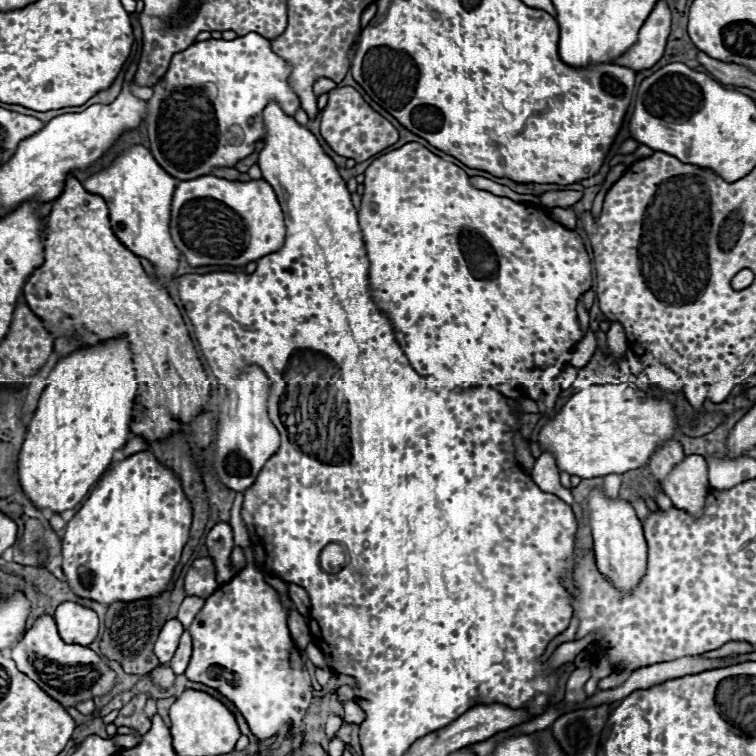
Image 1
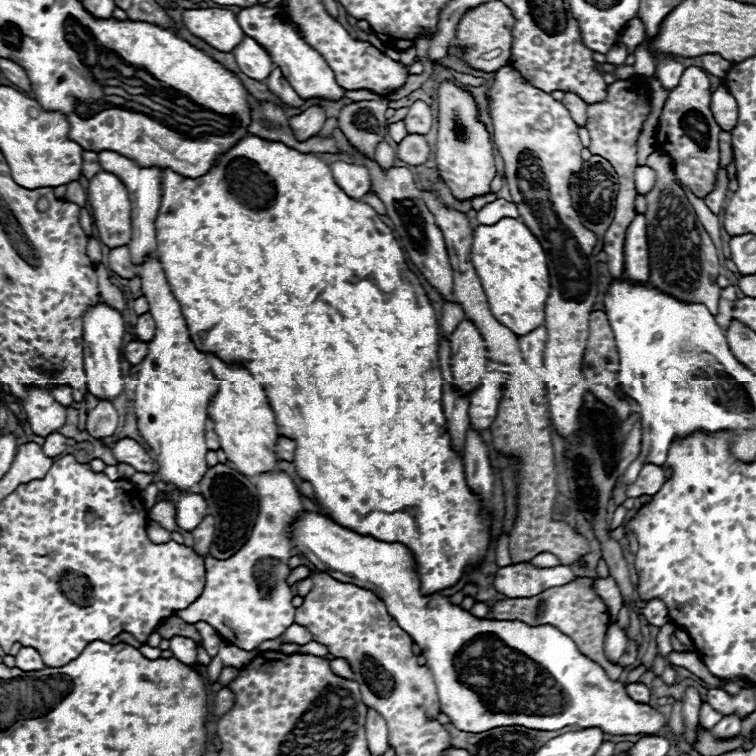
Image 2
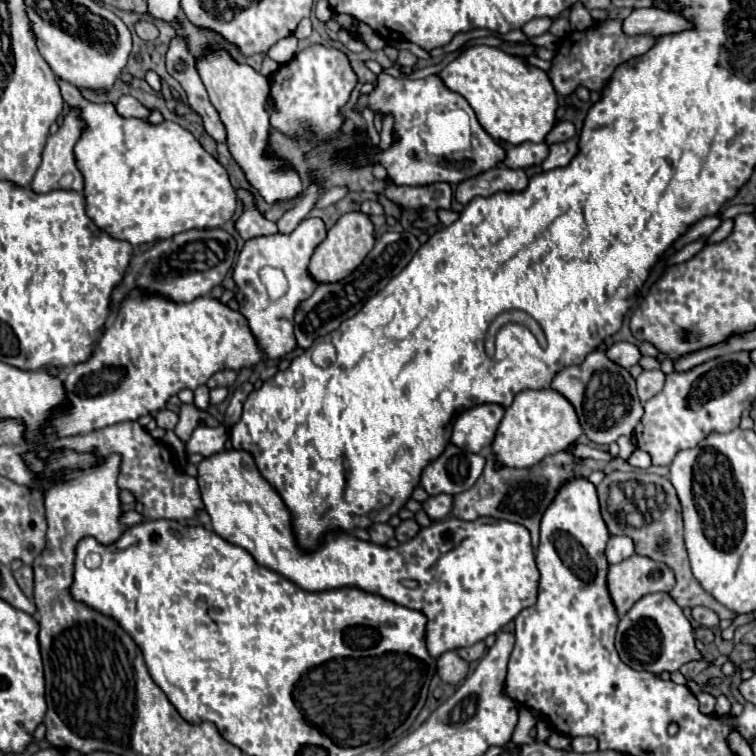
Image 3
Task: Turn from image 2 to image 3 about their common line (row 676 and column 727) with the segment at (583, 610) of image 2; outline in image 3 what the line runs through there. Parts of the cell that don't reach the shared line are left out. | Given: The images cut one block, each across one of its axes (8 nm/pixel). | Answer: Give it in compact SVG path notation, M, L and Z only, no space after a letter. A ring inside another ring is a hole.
M612 472L606 474L604 480L598 484L598 496L600 496L602 518L610 534L632 538L636 546L636 554L648 556L656 562L664 562L668 568L674 570L676 586L670 590L670 596L680 608L706 606L714 610L720 618L732 620L736 616L726 606L720 606L720 602L716 602L710 594L706 594L704 588L692 576L692 570L688 566L686 546L684 546L684 534L682 534L682 526L684 526L682 508L676 490L668 478L658 474L648 474L648 472ZM640 492L644 496L638 500Z

